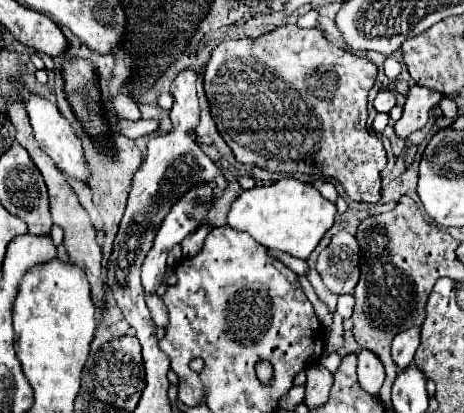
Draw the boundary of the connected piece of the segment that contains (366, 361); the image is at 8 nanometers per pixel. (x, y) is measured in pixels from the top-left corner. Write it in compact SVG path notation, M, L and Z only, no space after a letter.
M359 350L357 354L357 374L359 374L359 384L365 392L377 396L383 380L385 380L385 368L377 356L369 350Z

